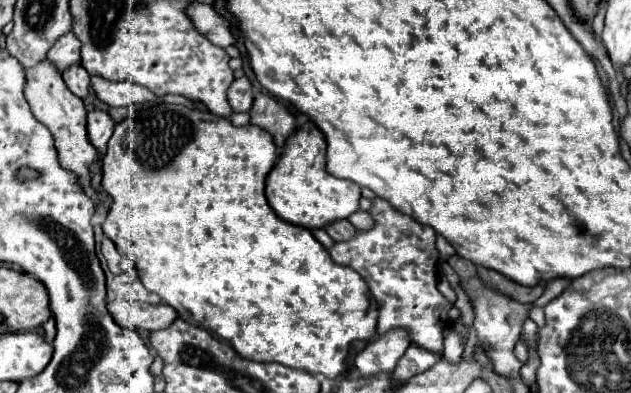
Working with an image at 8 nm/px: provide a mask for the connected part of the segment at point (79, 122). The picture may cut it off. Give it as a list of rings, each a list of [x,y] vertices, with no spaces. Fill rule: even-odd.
[[[41,60],[39,64],[35,64],[33,68],[25,68],[25,98],[31,106],[31,112],[33,116],[45,124],[49,128],[49,132],[53,134],[55,138],[55,148],[59,152],[59,162],[61,166],[65,166],[67,170],[75,172],[79,176],[79,182],[85,190],[87,196],[93,198],[95,202],[95,208],[97,212],[105,214],[107,212],[107,200],[105,204],[101,206],[99,200],[105,198],[103,194],[97,194],[91,186],[89,186],[89,162],[93,162],[97,158],[95,154],[95,148],[91,146],[89,138],[87,138],[87,130],[85,130],[85,106],[83,106],[83,100],[79,100],[77,96],[73,96],[73,92],[67,88],[67,84],[63,82],[61,78],[61,72],[57,72],[57,66],[51,64],[51,60]]]

